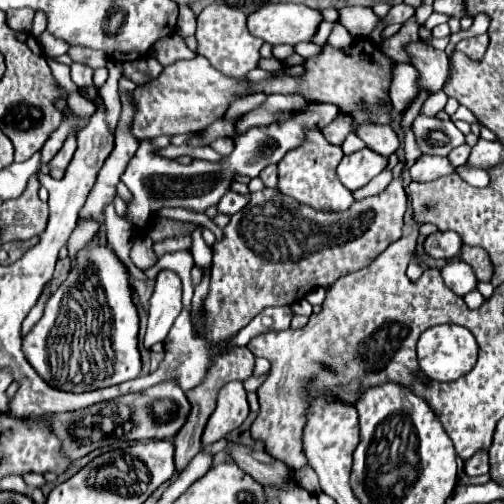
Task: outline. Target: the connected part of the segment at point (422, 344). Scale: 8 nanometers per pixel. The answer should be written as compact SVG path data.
M442 324L436 328L426 330L418 340L418 360L422 372L438 382L458 380L460 376L468 374L474 368L474 362L478 358L478 344L470 330L458 324Z

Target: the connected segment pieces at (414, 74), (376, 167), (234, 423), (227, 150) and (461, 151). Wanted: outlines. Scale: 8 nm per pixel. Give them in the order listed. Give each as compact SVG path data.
M398 64L394 70L394 78L390 84L390 100L400 116L404 116L404 112L420 92L418 78L420 74L412 64Z
M362 148L354 154L348 154L342 158L338 166L338 178L348 190L358 190L366 186L374 176L378 176L388 166L388 158Z
M228 382L218 394L218 406L206 422L202 434L202 446L214 444L226 438L234 428L238 428L248 416L246 390L242 382Z
M219 138L211 143L213 149L222 157L228 156L234 149L234 142L230 138Z
M462 144L462 146L454 148L454 150L448 154L448 160L450 160L450 164L452 164L454 168L458 168L458 166L462 166L462 164L468 160L468 156L470 156L470 146L468 146L468 144Z

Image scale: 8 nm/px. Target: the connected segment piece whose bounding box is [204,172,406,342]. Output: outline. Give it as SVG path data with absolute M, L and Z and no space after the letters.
M402 172L400 176L394 178L388 188L376 196L370 196L370 198L364 198L360 202L354 202L350 206L350 210L344 210L344 212L324 212L324 210L314 210L310 206L302 206L300 202L294 202L294 198L282 194L278 188L264 188L260 192L252 192L252 198L250 202L238 212L232 216L230 224L224 228L224 238L220 242L216 242L212 246L213 258L211 264L211 279L208 298L204 302L204 322L208 324L208 334L204 338L208 338L210 342L222 342L222 340L228 340L232 338L240 328L244 328L256 314L260 314L266 306L286 306L286 304L294 304L298 300L302 300L310 290L318 288L318 286L330 286L332 282L336 282L340 276L344 274L350 274L350 272L356 272L356 270L362 270L366 266L370 266L370 262L382 254L382 250L398 240L402 236L402 218L404 218L404 212L406 212L406 192L404 192Z

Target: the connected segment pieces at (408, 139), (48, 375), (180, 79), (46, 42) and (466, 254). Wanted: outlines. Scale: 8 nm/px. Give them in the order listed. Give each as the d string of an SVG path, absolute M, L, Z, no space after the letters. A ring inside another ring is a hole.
M410 128L408 131L404 133L404 152L405 152L405 158L406 158L406 169L409 169L416 159L421 156L421 151L419 150L415 136L412 133L412 128Z
M92 238L78 254L68 278L46 302L42 320L22 340L22 350L50 386L66 392L86 392L122 384L140 374L136 336L138 312L132 302L128 272L104 238Z
M202 56L174 62L166 66L158 78L134 90L134 104L138 112L134 118L132 134L138 140L144 140L162 134L174 136L204 130L210 126L210 122L214 122L214 118L222 118L226 114L230 104L236 100L234 94L242 94L242 90L244 86L238 86L234 78L226 78L222 72L214 70L214 66L210 66L210 62Z
M44 30L44 32L40 34L40 46L42 46L44 54L46 54L46 56L52 56L52 58L58 58L58 56L66 54L68 48L70 48L70 46L66 46L60 38L54 38L48 30Z
M464 246L462 252L460 252L460 260L468 262L468 264L474 268L474 272L476 272L476 276L478 276L480 282L490 282L490 278L492 278L492 268L494 268L494 266L492 266L488 254L486 254L482 248Z

